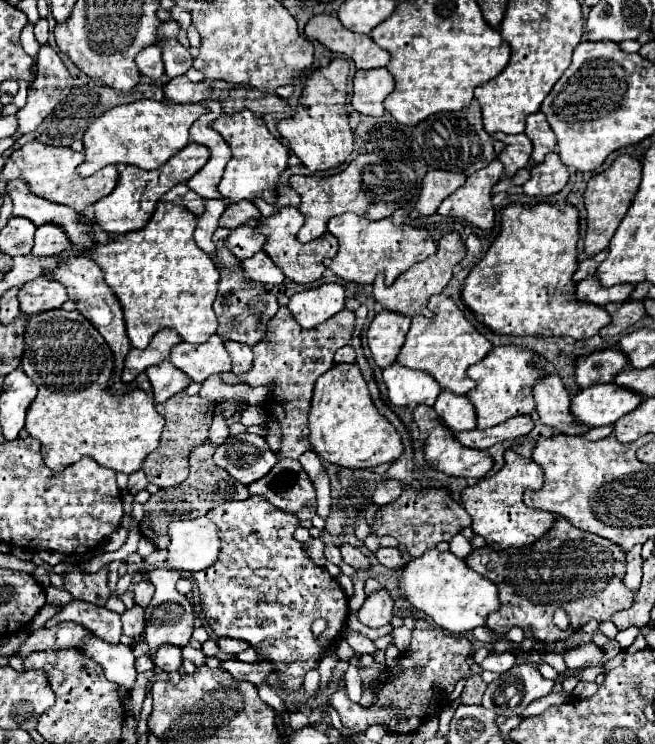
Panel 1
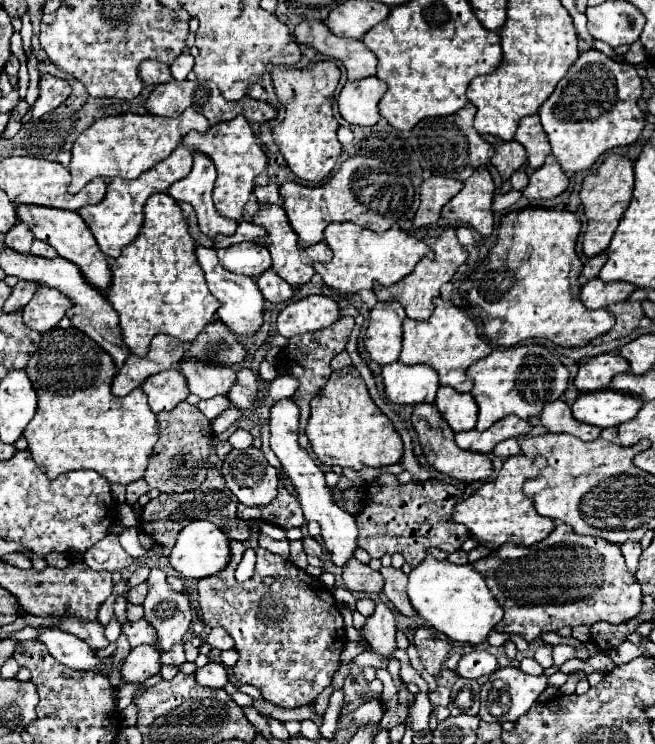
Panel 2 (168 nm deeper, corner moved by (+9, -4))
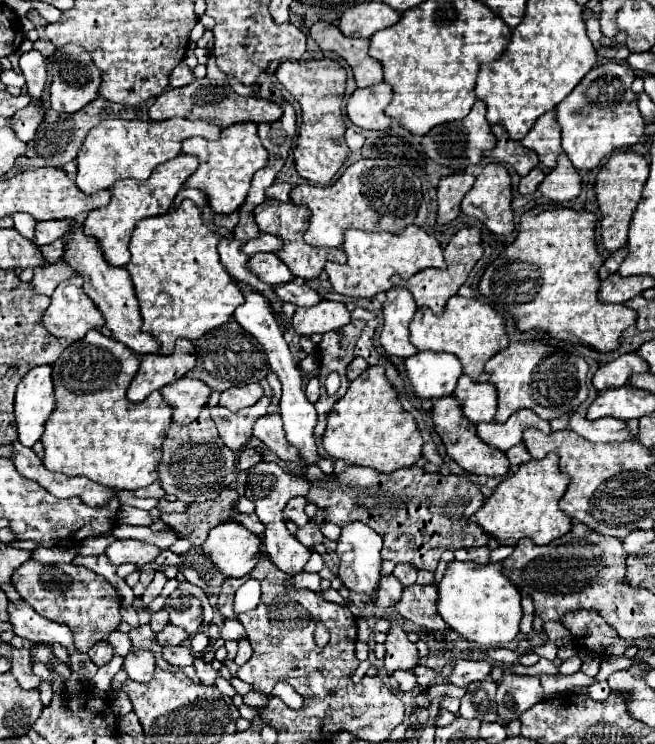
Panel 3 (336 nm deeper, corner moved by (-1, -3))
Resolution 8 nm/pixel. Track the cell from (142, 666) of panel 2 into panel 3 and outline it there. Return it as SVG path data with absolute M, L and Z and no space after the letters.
M134 651L124 657L124 669L132 681L146 683L156 671L156 661L152 651Z

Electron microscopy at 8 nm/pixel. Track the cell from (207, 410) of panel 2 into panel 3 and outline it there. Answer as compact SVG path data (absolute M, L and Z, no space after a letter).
M264 395L256 405L246 407L242 411L230 411L226 407L212 407L212 419L220 431L222 441L232 451L238 451L246 445L246 441L252 437L252 423L258 415L264 415L272 403L272 397Z

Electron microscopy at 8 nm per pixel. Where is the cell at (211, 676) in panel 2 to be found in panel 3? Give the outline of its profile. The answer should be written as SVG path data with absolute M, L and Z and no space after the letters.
M196 657L194 667L196 667L196 673L198 673L198 677L200 677L202 683L214 685L214 681L216 681L216 677L218 677L218 671L216 671L210 663L204 663L200 657Z

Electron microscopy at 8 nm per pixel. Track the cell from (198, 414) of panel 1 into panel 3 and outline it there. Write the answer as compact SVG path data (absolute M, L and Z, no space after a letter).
M204 407L200 417L190 425L180 427L172 423L164 441L162 461L158 463L158 481L166 493L176 495L184 503L214 499L224 487L236 481L236 453L222 443L210 417L210 407Z

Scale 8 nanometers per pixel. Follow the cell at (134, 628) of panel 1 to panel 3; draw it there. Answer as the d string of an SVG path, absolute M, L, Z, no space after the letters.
M170 623L160 633L156 633L156 641L158 641L160 647L166 647L166 645L182 645L186 637L188 635L182 629L178 629L178 627L170 625Z

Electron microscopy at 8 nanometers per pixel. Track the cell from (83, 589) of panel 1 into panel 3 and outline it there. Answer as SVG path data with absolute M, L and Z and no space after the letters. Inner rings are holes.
M30 559L12 573L12 585L16 587L20 597L42 617L70 625L74 631L76 647L84 647L78 649L82 653L86 653L96 641L104 641L106 635L114 631L122 621L116 589L102 575L86 567L78 567L72 563L44 565ZM94 631L102 631L102 635L92 635Z

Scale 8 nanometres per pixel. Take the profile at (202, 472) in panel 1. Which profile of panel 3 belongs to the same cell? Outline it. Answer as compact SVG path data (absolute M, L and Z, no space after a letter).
M226 487L216 499L204 503L190 503L188 511L184 513L162 513L162 521L172 531L180 533L180 539L188 539L194 547L198 547L204 543L208 529L240 515L234 507L238 499L240 493L236 489Z

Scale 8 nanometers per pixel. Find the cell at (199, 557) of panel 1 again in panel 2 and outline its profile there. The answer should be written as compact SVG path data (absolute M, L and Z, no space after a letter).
M196 520L178 534L178 542L170 554L170 566L190 580L202 580L206 576L214 576L216 572L222 572L228 566L228 556L230 556L228 542L230 538L220 528L216 528L208 520Z

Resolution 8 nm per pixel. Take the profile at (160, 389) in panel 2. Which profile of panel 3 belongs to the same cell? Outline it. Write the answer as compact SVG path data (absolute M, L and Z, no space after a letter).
M182 377L170 383L168 387L162 387L160 393L164 401L172 407L172 419L180 425L186 425L198 417L200 407L206 405L212 389L198 379Z

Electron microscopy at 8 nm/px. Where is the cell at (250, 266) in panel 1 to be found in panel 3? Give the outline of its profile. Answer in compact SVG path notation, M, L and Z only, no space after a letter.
M300 281L280 283L280 285L274 285L272 289L280 301L294 303L296 307L310 307L320 301L320 295L312 287L308 287L306 283L300 283Z

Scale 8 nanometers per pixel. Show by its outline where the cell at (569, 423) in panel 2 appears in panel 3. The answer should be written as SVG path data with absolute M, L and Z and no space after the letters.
M574 411L570 415L570 429L574 433L578 433L580 437L584 437L586 441L592 441L592 443L610 443L610 441L634 439L628 433L626 423L622 423L614 417L602 417L602 419L596 419L596 421L588 421L578 411Z

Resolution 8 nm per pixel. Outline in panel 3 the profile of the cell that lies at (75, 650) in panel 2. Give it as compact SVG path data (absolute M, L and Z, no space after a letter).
M10 603L10 623L14 625L12 631L18 637L24 637L34 643L60 643L68 653L76 653L72 629L68 625L44 619L28 603Z

